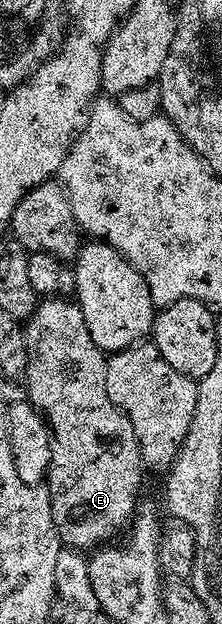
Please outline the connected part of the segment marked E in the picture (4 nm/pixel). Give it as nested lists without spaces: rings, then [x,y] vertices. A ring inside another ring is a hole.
[[[43,297],[36,302],[35,311],[25,320],[23,344],[27,347],[25,380],[27,379],[28,396],[26,395],[26,398],[29,400],[31,406],[47,420],[47,429],[51,433],[51,464],[47,470],[45,486],[47,496],[51,499],[51,512],[53,513],[55,528],[59,534],[60,544],[64,548],[74,549],[80,553],[87,553],[92,549],[102,548],[104,545],[110,544],[118,536],[115,534],[119,530],[122,532],[136,514],[137,506],[135,507],[135,502],[139,499],[139,486],[142,485],[143,474],[145,474],[143,459],[139,455],[139,442],[133,433],[133,425],[126,413],[116,403],[109,401],[109,393],[105,385],[108,356],[93,341],[93,337],[89,333],[89,325],[85,325],[85,317],[81,313],[78,302],[72,301],[67,297]]]

